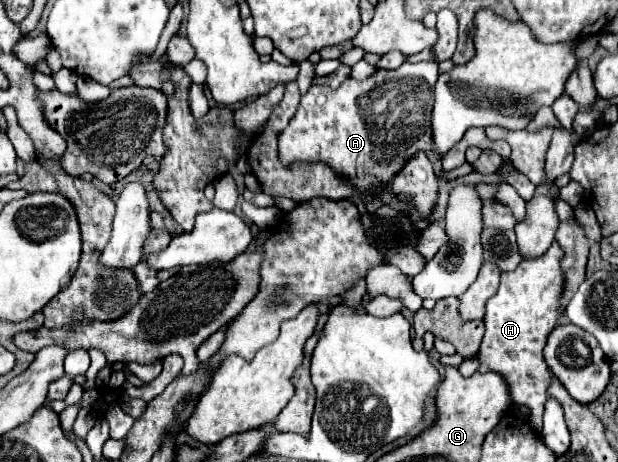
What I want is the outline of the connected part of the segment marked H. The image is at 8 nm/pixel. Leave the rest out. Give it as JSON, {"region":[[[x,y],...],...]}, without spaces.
{"region":[[[557,242],[551,244],[551,248],[537,256],[537,258],[525,258],[513,272],[505,272],[501,274],[501,284],[495,296],[491,296],[485,304],[485,336],[479,348],[479,372],[499,372],[503,374],[503,378],[509,384],[511,390],[511,398],[517,404],[527,404],[531,408],[531,422],[535,430],[541,430],[541,412],[543,406],[547,402],[547,386],[549,386],[549,368],[543,360],[543,348],[547,344],[547,336],[549,332],[557,326],[557,316],[561,316],[561,310],[557,308],[557,300],[561,296],[561,248]]]}

